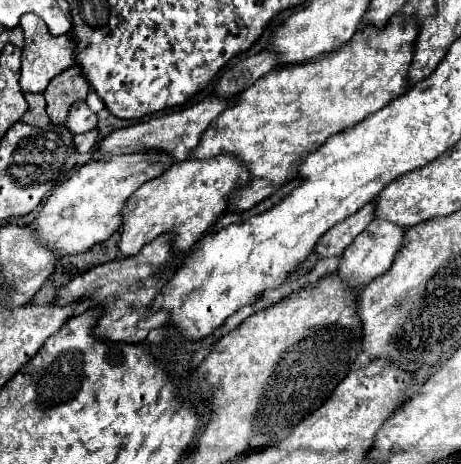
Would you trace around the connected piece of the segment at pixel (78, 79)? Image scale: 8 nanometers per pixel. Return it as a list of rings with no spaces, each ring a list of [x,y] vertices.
[[[71,66],[71,68],[63,70],[61,74],[57,74],[49,82],[47,90],[43,92],[43,96],[47,100],[49,120],[53,124],[65,124],[69,106],[77,100],[85,100],[87,94],[89,94],[89,84],[87,84],[85,76],[81,74],[79,66]]]

